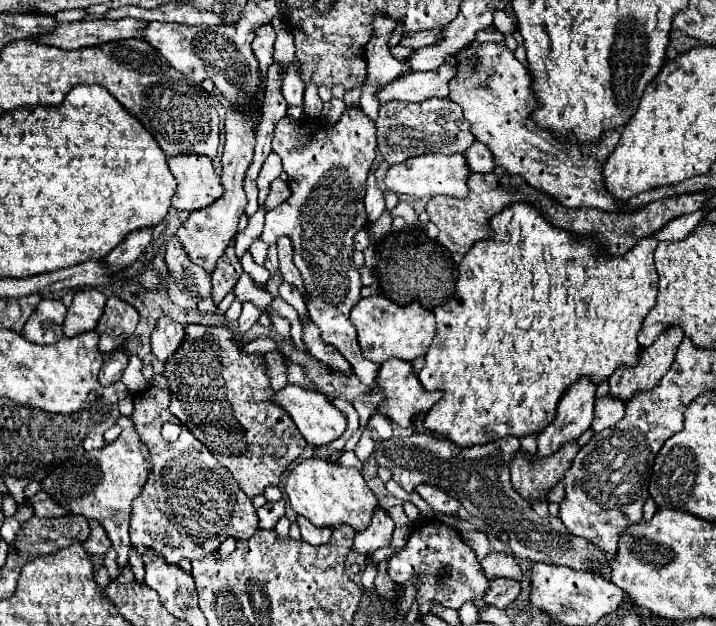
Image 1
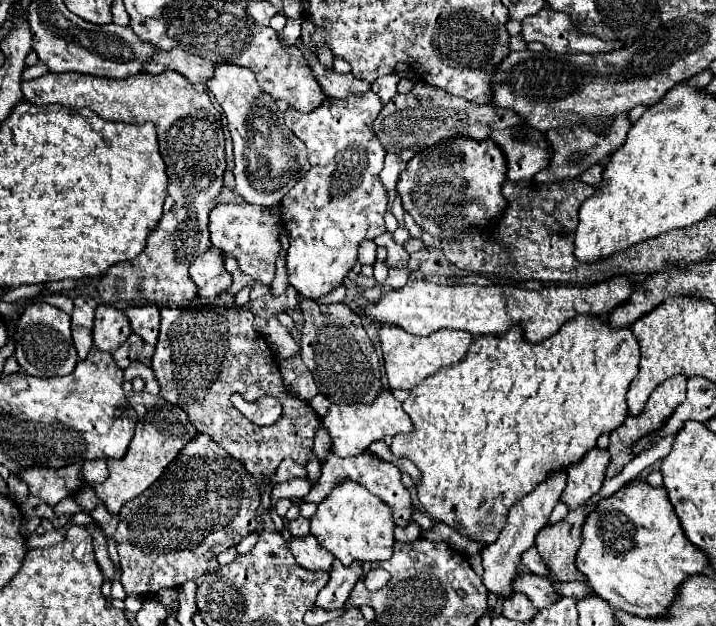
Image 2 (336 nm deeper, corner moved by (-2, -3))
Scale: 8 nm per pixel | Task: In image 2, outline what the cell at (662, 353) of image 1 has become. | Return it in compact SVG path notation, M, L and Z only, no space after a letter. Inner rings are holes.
M671 377L671 379L667 379L663 385L659 385L651 393L651 397L649 397L649 401L647 401L647 405L645 405L645 409L643 409L643 413L639 417L627 417L627 421L619 429L615 429L615 433L611 433L611 437L609 437L609 449L607 449L611 453L609 477L619 475L623 471L623 467L633 459L631 447L635 445L635 441L639 441L639 439L647 437L647 435L655 433L657 429L661 429L665 425L665 421L673 415L673 411L685 401L685 397L687 397L685 393L687 393L685 377Z

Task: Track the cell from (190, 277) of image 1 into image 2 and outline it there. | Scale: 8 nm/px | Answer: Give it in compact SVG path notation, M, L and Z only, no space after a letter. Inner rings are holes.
M47 73L33 81L23 81L23 95L25 101L35 105L47 105L47 103L59 103L67 107L89 107L99 117L107 121L151 121L159 135L159 147L163 161L167 165L167 177L169 177L169 195L173 197L175 205L171 213L163 215L157 229L147 237L145 249L131 261L123 261L119 265L113 265L109 275L105 273L99 281L99 297L105 303L113 301L133 301L133 299L145 299L151 303L183 303L195 299L195 285L191 285L191 279L187 277L187 269L191 261L211 247L209 241L209 211L217 207L217 197L223 187L223 171L225 171L225 137L221 127L221 109L219 105L209 97L205 85L189 83L181 73L163 73L163 75L151 75L143 73L143 77L127 77L123 81L107 79L107 77L93 77L93 75L79 75L79 73Z

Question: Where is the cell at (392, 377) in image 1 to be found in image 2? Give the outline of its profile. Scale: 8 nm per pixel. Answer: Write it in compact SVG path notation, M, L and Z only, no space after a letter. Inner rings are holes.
M383 389L383 393L375 399L375 403L371 405L359 405L359 403L351 403L351 405L331 405L327 415L323 417L323 427L327 429L327 433L331 435L331 451L335 453L335 447L343 453L335 453L339 457L351 457L351 455L361 455L373 441L395 437L399 433L409 433L413 429L411 419L407 417L407 413L403 411L401 403L391 395L391 391Z

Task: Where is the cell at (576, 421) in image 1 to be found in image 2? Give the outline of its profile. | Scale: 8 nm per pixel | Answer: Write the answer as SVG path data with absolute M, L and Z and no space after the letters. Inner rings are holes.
M559 473L559 477L547 477L547 481L543 481L543 485L539 485L539 489L535 489L535 493L529 493L527 497L523 497L523 501L515 503L511 507L511 513L507 515L507 529L503 529L503 533L499 535L499 541L495 541L495 545L489 545L487 549L481 551L483 569L485 569L483 585L487 587L489 593L495 593L503 599L507 599L515 593L513 579L517 577L517 565L521 561L521 555L523 555L523 551L527 551L529 547L535 545L535 535L547 525L549 515L563 493L565 481L567 481L567 473Z

